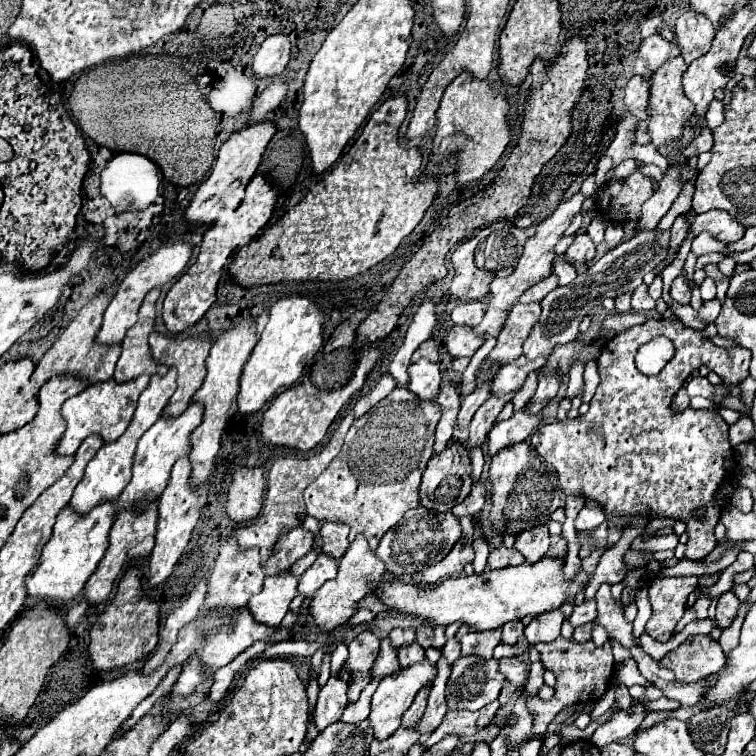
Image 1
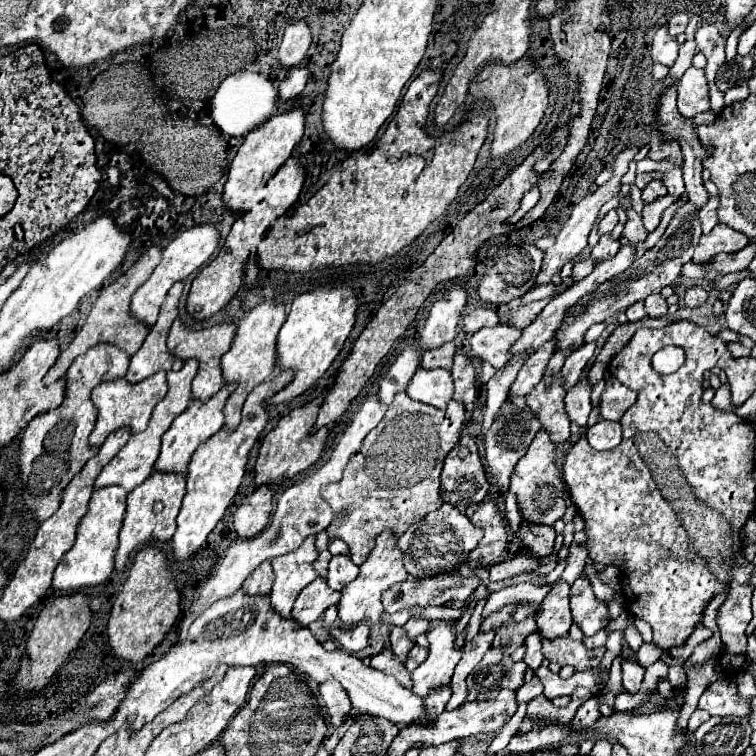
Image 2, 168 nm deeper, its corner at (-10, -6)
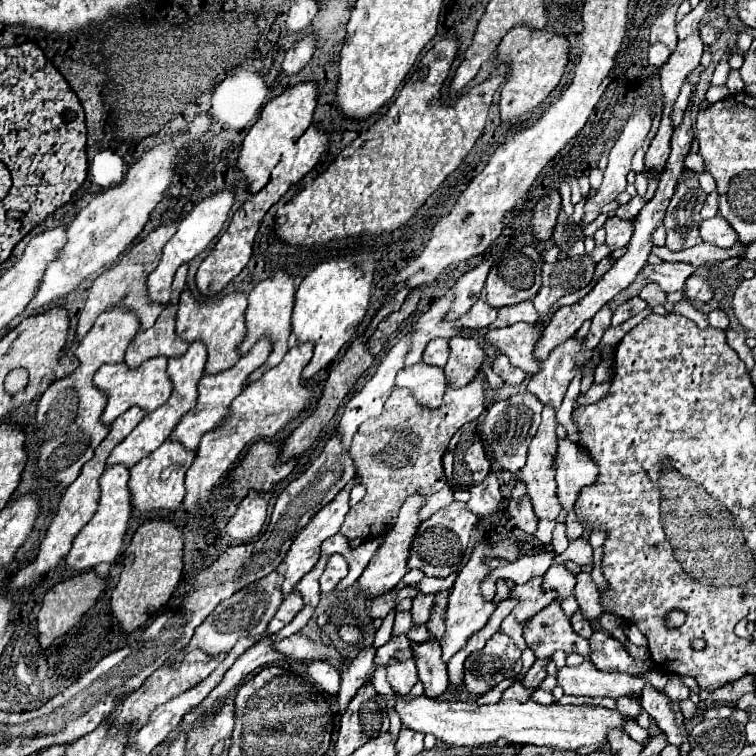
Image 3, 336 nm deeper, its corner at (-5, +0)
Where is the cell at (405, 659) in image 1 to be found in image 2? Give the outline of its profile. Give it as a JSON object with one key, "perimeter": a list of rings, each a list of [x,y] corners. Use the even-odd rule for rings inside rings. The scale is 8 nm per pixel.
{"perimeter":[[[414,645],[404,665],[406,665],[408,671],[414,671],[422,661],[426,661],[426,657],[428,657],[428,649],[424,649],[424,647],[420,647],[420,645]]]}

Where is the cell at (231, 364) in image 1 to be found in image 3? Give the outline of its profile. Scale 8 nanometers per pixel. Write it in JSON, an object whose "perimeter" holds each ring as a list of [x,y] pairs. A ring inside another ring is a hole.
{"perimeter":[[[279,271],[279,273],[275,273],[273,277],[269,277],[269,279],[265,279],[265,281],[261,281],[261,283],[257,283],[255,287],[253,287],[253,291],[249,293],[249,305],[247,305],[247,311],[245,311],[245,325],[247,325],[247,333],[245,333],[245,339],[239,343],[239,347],[237,347],[237,351],[239,351],[239,355],[243,357],[243,355],[247,355],[249,353],[249,349],[261,339],[261,337],[267,337],[269,341],[271,341],[271,353],[269,353],[269,357],[267,357],[267,361],[259,367],[259,369],[255,369],[251,375],[249,375],[249,383],[251,381],[255,381],[257,377],[261,377],[267,369],[271,369],[271,367],[275,367],[281,359],[283,359],[283,355],[287,353],[287,339],[289,339],[289,335],[291,335],[291,309],[293,309],[293,297],[295,297],[295,285],[293,285],[293,277],[291,275],[287,275],[287,273],[283,273],[283,271]]]}

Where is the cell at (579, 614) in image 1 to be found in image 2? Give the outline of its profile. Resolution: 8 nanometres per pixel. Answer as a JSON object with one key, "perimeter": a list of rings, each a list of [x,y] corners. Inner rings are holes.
{"perimeter":[[[580,577],[572,583],[570,589],[570,609],[574,623],[580,625],[584,635],[596,635],[600,629],[604,629],[610,623],[608,605],[600,599],[596,599],[592,585],[588,579]]]}

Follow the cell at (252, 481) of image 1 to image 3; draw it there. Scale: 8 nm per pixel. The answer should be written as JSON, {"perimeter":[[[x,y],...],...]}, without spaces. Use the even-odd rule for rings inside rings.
{"perimeter":[[[249,491],[249,495],[239,503],[235,515],[227,523],[227,533],[231,539],[237,539],[241,543],[251,541],[255,535],[259,535],[267,515],[267,503],[257,491]]]}

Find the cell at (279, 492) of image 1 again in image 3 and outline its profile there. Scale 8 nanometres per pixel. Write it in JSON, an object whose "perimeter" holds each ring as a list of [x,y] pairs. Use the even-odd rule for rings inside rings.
{"perimeter":[[[401,339],[397,345],[393,345],[391,351],[383,357],[375,375],[345,405],[345,413],[343,413],[339,427],[337,427],[337,435],[339,435],[341,445],[345,449],[351,447],[351,439],[365,419],[381,415],[385,399],[389,397],[389,391],[395,385],[395,375],[403,367],[403,357],[405,357],[407,345],[409,345],[407,339]]]}

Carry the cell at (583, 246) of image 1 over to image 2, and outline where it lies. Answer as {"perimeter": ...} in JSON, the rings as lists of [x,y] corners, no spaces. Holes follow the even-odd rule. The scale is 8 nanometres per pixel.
{"perimeter":[[[606,233],[606,235],[602,235],[600,243],[592,249],[592,259],[594,259],[594,261],[612,259],[612,257],[618,253],[620,247],[622,247],[622,243],[620,243],[618,239],[612,239],[610,233]]]}

